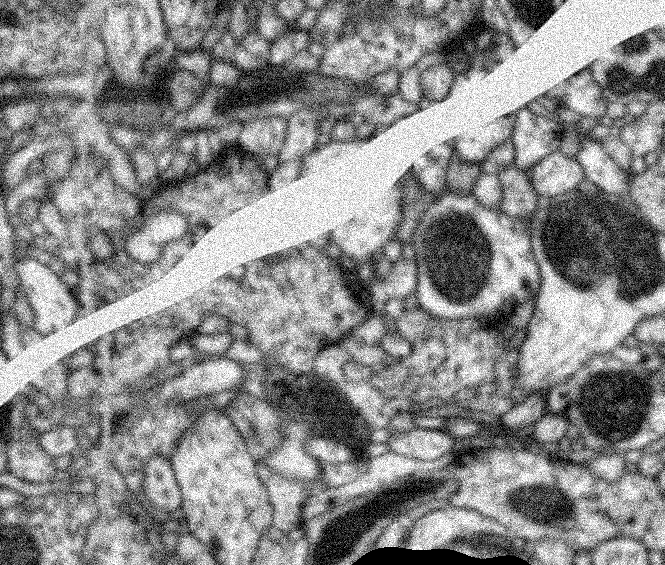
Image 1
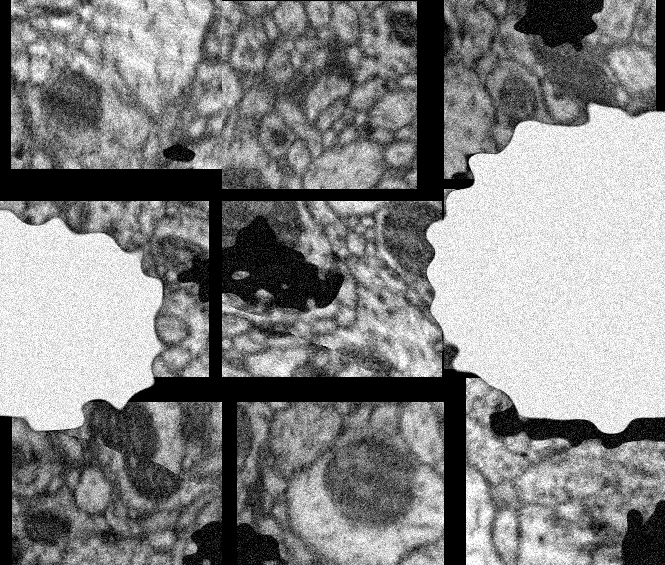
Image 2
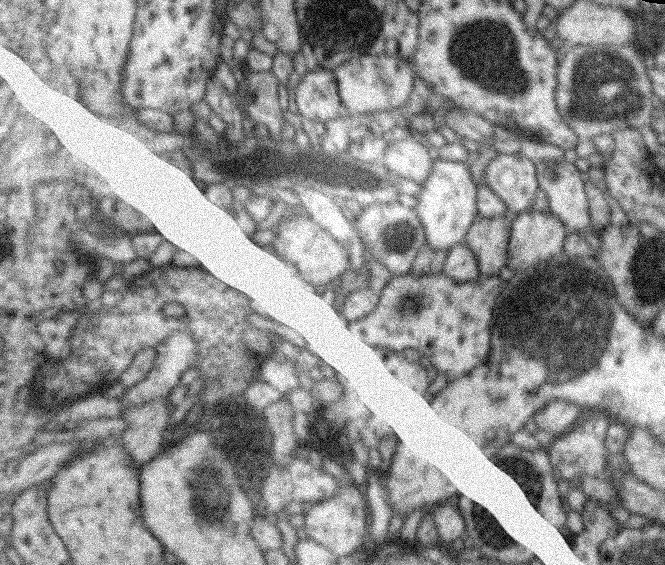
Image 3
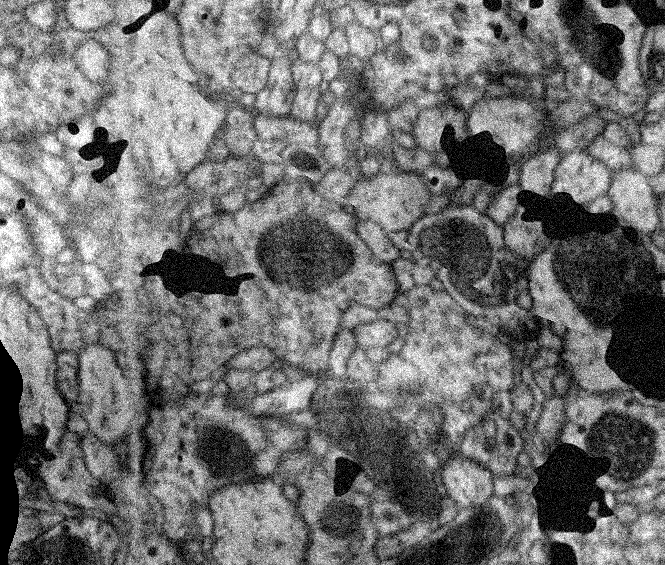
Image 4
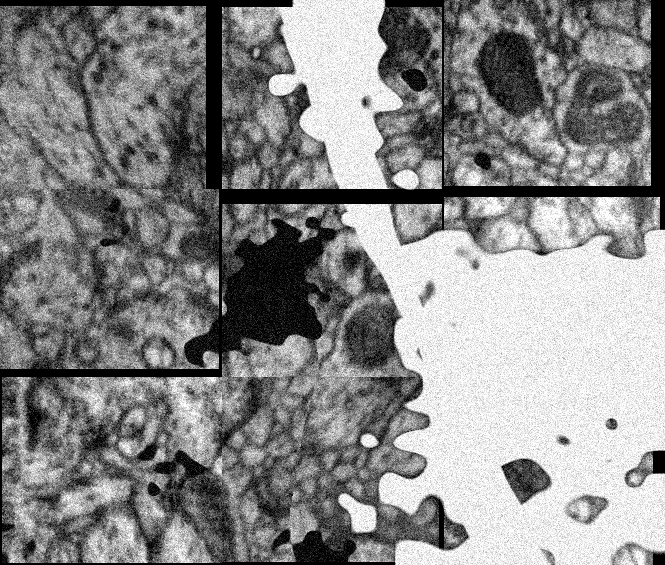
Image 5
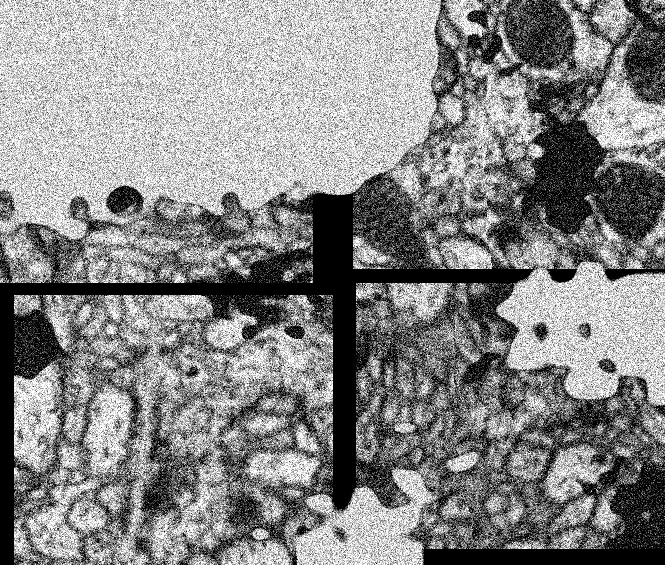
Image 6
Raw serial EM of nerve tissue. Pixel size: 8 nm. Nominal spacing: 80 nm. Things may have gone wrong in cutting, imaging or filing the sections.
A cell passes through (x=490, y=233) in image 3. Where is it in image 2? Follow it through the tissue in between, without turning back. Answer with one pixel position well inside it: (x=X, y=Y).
(x=305, y=434)

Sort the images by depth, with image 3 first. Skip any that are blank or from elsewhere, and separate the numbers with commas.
3, 5, 1, 6, 4, 2

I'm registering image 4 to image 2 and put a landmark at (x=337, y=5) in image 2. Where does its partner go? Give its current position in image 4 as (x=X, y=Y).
(x=355, y=31)

